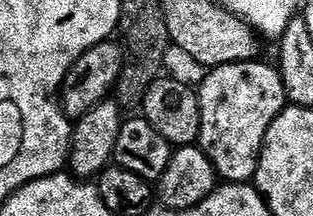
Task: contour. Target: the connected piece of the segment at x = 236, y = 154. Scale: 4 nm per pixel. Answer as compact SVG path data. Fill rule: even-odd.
M261 59L225 64L205 73L202 85L197 85L200 106L200 132L197 147L202 149L215 172L226 184L248 184L258 168L258 156L268 126L287 107L282 75L273 63L261 64Z

